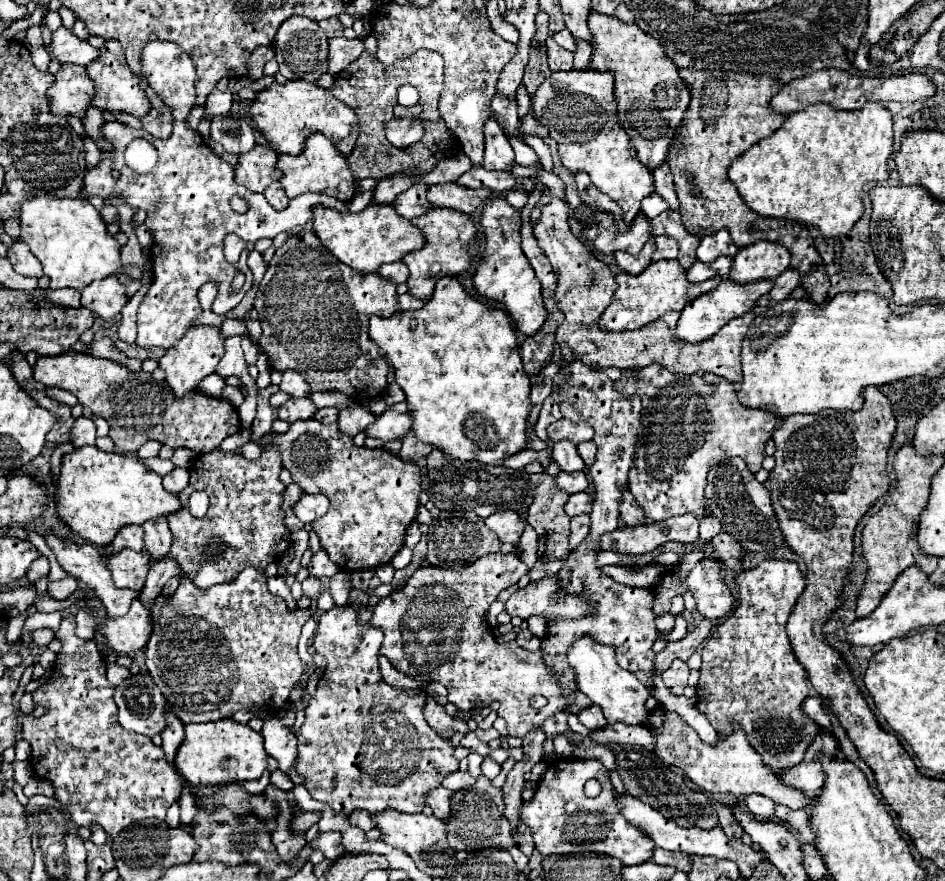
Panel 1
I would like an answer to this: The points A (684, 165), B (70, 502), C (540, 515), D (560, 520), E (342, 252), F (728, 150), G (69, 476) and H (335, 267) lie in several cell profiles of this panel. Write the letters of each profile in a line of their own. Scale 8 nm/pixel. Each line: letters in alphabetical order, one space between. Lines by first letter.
A F
B G
C D
E
H

